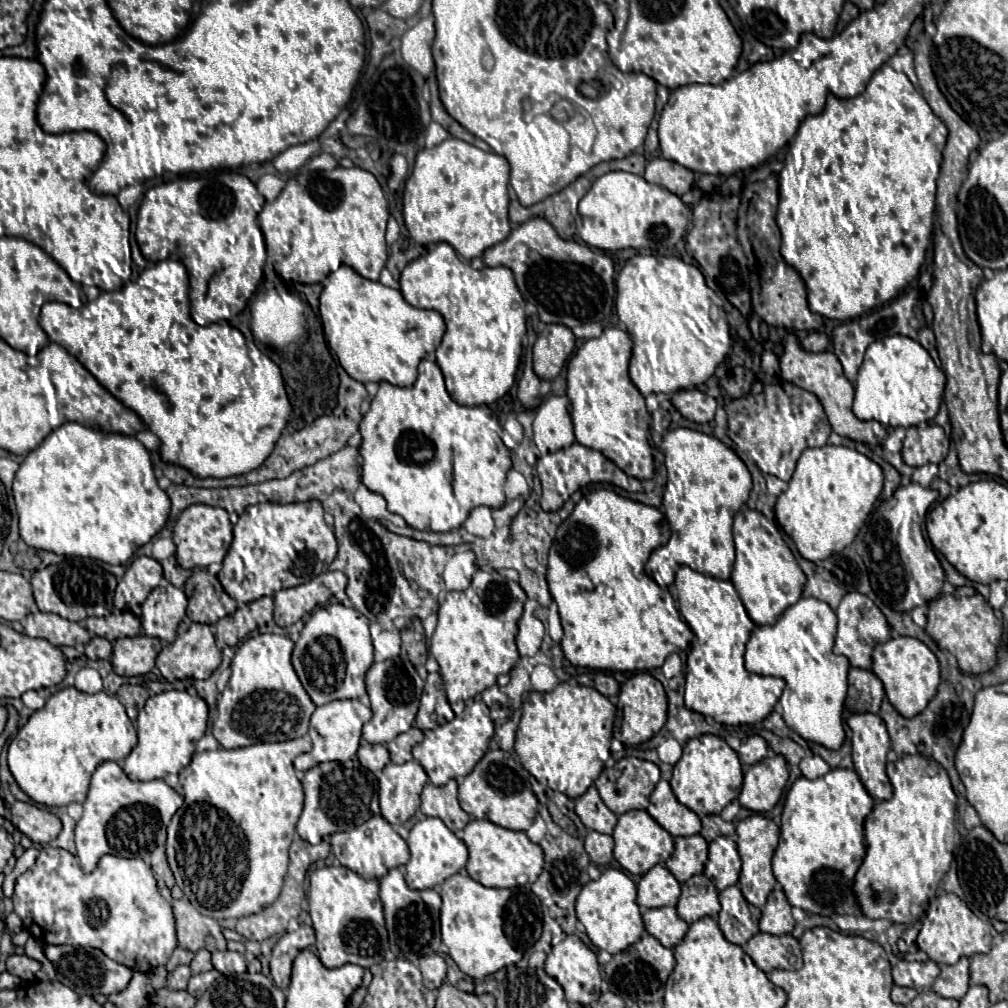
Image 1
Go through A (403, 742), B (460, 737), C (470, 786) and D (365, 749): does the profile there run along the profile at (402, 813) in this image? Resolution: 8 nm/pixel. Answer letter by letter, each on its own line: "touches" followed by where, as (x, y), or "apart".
A: touches (402, 762)
B: touches (423, 768)
C: apart
D: touches (383, 768)

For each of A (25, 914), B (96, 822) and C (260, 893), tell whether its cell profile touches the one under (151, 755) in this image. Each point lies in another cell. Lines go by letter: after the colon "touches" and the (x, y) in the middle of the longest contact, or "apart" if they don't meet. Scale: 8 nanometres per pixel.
A: apart
B: touches (137, 780)
C: touches (194, 752)

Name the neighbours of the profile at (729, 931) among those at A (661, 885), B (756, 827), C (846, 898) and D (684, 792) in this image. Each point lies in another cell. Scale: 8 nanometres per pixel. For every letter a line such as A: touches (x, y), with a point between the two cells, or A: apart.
A: apart
B: touches (745, 897)
C: apart
D: apart

